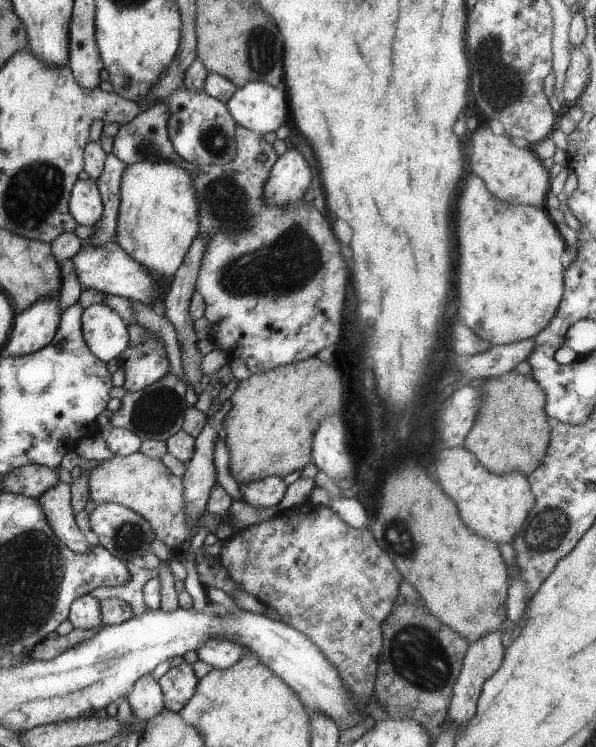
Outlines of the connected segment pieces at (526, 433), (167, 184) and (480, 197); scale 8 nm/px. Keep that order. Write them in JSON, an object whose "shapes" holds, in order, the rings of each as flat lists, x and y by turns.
{"shapes":[[[513,370,507,372,506,377,489,378,479,388,485,394,485,402,465,435,464,447,493,474,521,472,525,477,529,476,541,464,549,442,549,418,544,413,543,389,530,374,521,375]],[[161,158,159,162,147,162,146,159,131,162,121,172,119,194,115,243,139,266,143,266,147,274,155,276,157,290,168,289,174,272,181,266,189,245,199,230,199,204,195,200,192,175,175,162,163,162]],[[471,174,457,200,457,316,477,338,490,346,535,336,547,326,563,292,561,254,566,248,548,213,529,205,511,205,491,198,483,180]]]}

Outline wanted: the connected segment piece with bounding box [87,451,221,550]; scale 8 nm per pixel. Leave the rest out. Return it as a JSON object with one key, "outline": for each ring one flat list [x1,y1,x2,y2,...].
{"outline":[[137,451,124,457,105,459,89,471,87,484,91,502,95,505,117,503,131,509,149,523,154,532,153,537,161,540,171,550,176,550,184,540,191,539,199,528,206,526,207,535,215,534,215,526,221,524,217,518,206,512,197,518,191,530,187,528,182,480,169,472,161,459,149,458]]}

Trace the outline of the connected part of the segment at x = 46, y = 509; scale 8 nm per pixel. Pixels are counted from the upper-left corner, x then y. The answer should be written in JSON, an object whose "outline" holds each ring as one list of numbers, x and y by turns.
{"outline":[[57,480,53,486,43,490,43,494,39,494,37,499,47,524,59,542,63,542,75,555,87,554,91,545,75,525,70,505,70,484]]}

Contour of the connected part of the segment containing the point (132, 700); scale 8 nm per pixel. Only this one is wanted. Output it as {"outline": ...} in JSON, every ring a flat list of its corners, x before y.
{"outline":[[149,674,139,676,126,696,134,716,147,721,164,709,162,690]]}

